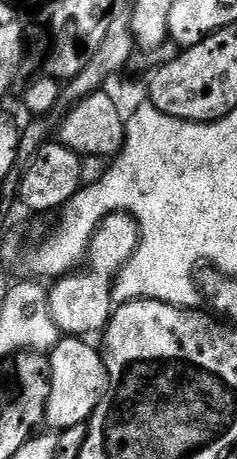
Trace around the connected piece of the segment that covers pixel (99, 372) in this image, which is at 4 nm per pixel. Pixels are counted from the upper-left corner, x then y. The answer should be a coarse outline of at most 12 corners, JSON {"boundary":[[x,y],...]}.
{"boundary":[[77,336],[48,355],[44,419],[85,423],[106,386],[101,352]]}

